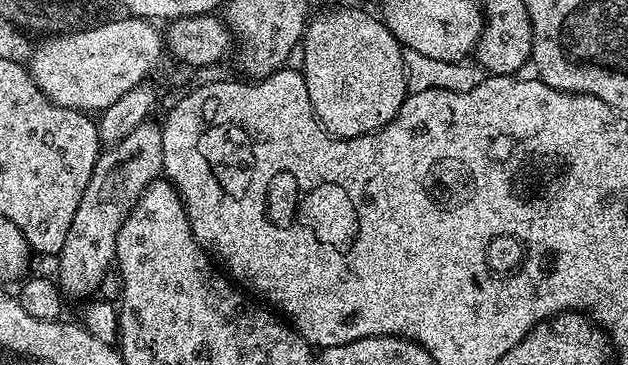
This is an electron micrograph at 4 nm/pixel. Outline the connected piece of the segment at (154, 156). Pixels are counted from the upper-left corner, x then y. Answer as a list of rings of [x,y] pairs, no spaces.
[[[151,119],[143,121],[119,142],[108,144],[96,159],[88,186],[85,187],[84,194],[81,195],[77,205],[77,211],[74,212],[73,223],[70,224],[69,231],[66,232],[64,246],[57,254],[57,260],[59,260],[57,280],[60,289],[68,298],[91,299],[98,294],[95,292],[102,287],[107,272],[110,269],[112,272],[113,266],[116,264],[115,247],[117,235],[121,231],[121,223],[125,223],[125,219],[131,214],[137,199],[147,190],[149,183],[158,180],[163,173],[163,130],[158,124],[154,125],[153,121]]]

